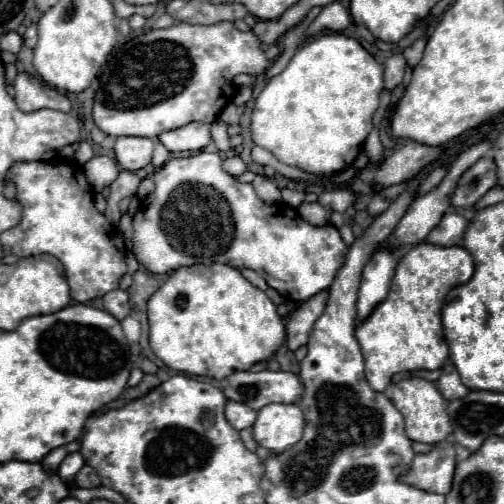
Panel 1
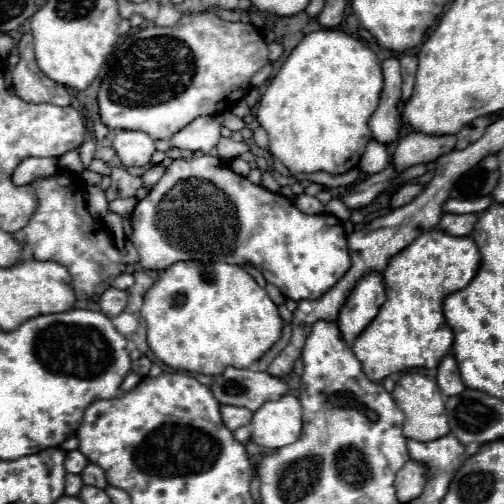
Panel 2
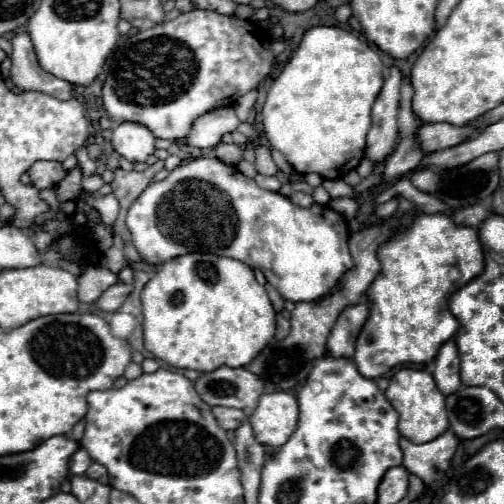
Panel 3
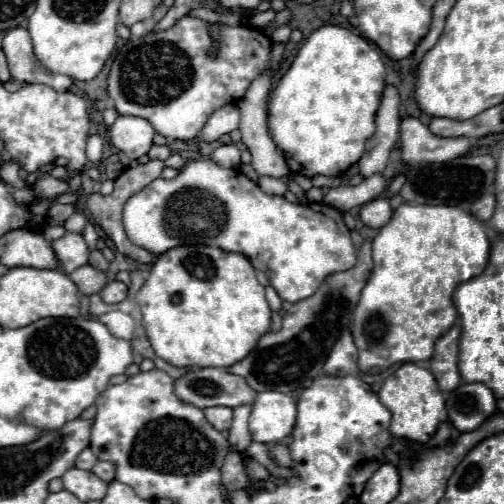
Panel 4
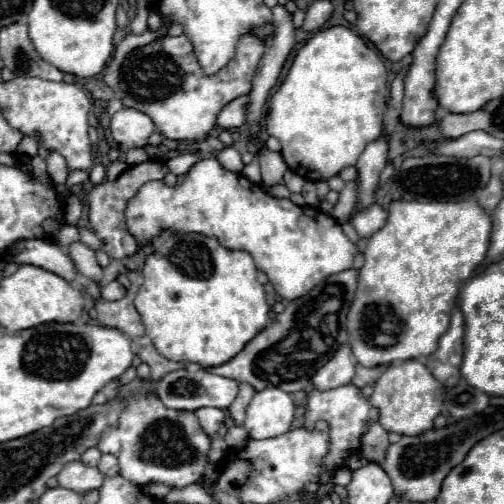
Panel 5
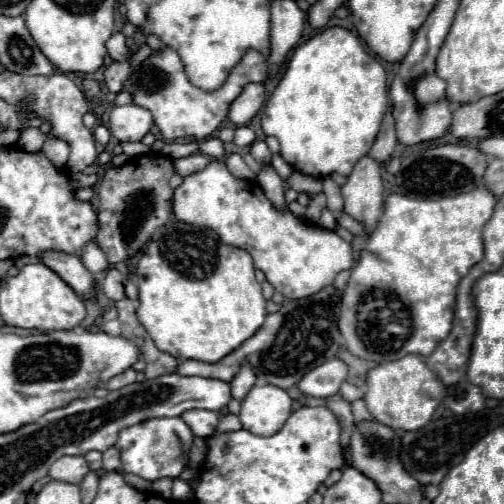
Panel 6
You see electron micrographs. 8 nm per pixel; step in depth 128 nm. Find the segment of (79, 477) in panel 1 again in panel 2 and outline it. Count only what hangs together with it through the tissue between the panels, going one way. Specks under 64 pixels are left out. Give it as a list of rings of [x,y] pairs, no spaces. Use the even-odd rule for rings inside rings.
[[[88,464],[80,476],[82,476],[84,484],[96,486],[96,488],[106,488],[108,486],[106,476],[104,476],[104,470],[100,466],[96,466],[96,464]]]

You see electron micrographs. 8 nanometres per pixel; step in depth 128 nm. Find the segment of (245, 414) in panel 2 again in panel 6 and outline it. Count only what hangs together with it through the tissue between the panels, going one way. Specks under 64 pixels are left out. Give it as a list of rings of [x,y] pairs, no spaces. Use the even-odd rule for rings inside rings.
[[[188,410],[180,418],[192,428],[194,436],[202,438],[208,438],[218,426],[218,412],[212,410]]]

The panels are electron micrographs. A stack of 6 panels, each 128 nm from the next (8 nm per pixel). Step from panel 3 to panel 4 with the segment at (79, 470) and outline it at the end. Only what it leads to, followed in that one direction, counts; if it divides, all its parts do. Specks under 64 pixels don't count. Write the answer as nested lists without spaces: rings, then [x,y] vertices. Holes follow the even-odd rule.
[[[86,448],[80,456],[78,456],[78,460],[76,460],[76,468],[82,468],[82,470],[92,470],[92,466],[98,462],[98,458],[96,458],[96,454],[90,450],[90,448]]]

